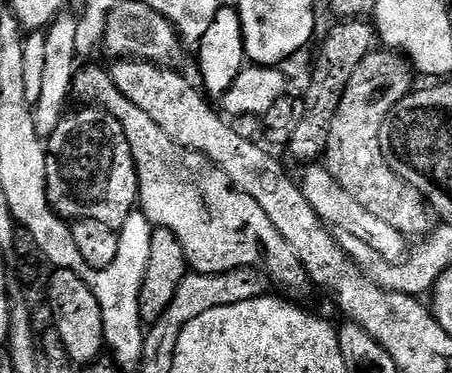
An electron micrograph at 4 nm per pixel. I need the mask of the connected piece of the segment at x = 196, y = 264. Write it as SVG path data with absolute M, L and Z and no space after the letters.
M83 68L76 69L76 75L73 78L72 95L81 99L80 103L85 106L93 105L105 109L113 115L119 122L119 126L123 126L123 134L127 134L127 142L131 146L131 154L133 161L137 167L137 182L139 185L139 210L149 220L150 225L160 226L171 230L171 234L175 234L175 238L179 238L179 246L183 246L183 254L185 255L185 263L194 273L203 275L221 275L224 272L235 271L236 268L256 269L264 275L264 278L270 285L278 284L282 288L284 295L289 298L297 298L293 296L305 296L311 289L311 281L307 270L299 258L295 254L295 250L291 250L291 246L287 246L287 242L283 238L283 234L279 234L279 230L275 230L275 226L271 222L271 218L267 218L267 214L263 214L263 208L255 202L255 198L251 198L246 192L241 192L233 185L231 178L227 178L227 174L223 170L219 170L219 166L212 164L207 157L201 152L194 152L192 148L184 148L181 144L176 144L167 134L163 134L163 130L159 130L159 126L155 126L155 122L151 122L151 118L147 118L147 114L143 114L143 110L139 110L139 106L132 104L127 98L123 98L123 94L119 94L119 90L113 85L113 79L110 78L108 71L101 68Z

